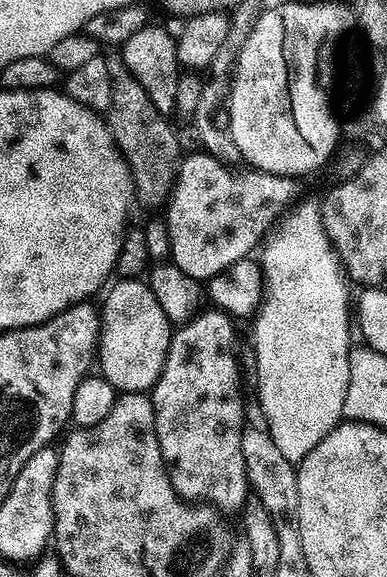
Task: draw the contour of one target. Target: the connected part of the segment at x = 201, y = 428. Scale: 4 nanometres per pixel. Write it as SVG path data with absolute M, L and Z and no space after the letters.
M215 307L209 308L209 310L209 313L207 311L197 313L193 321L188 321L173 332L172 342L166 355L166 363L162 367L159 379L157 379L155 385L150 390L152 399L152 423L156 427L156 438L160 444L164 466L166 467L168 478L176 494L185 502L203 503L205 506L211 507L221 514L234 513L236 515L241 512L241 509L244 507L245 498L250 493L248 468L245 467L244 460L242 459L242 435L246 428L246 422L244 422L244 397L240 394L242 384L238 357L235 352L232 354L232 344L236 341L236 333L232 330L232 325L234 325L233 318Z

